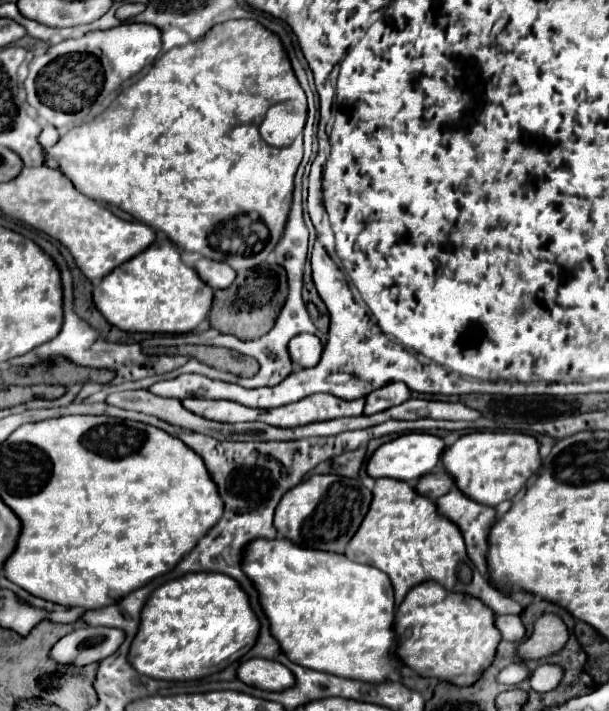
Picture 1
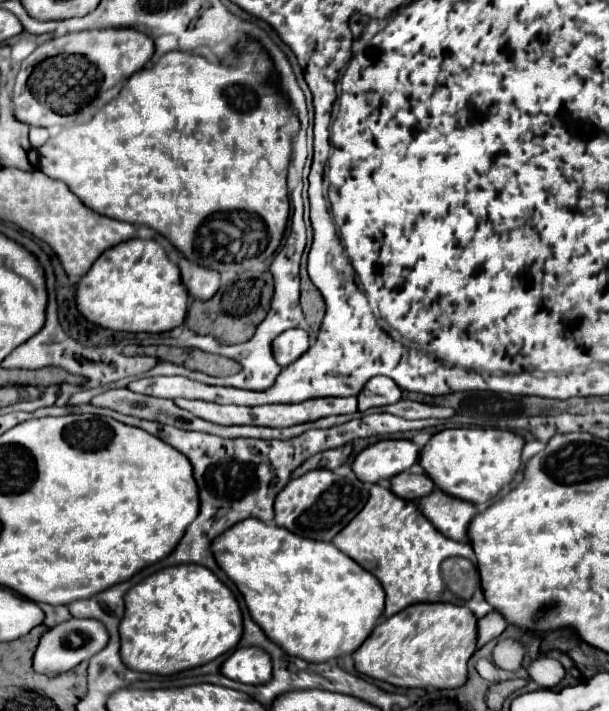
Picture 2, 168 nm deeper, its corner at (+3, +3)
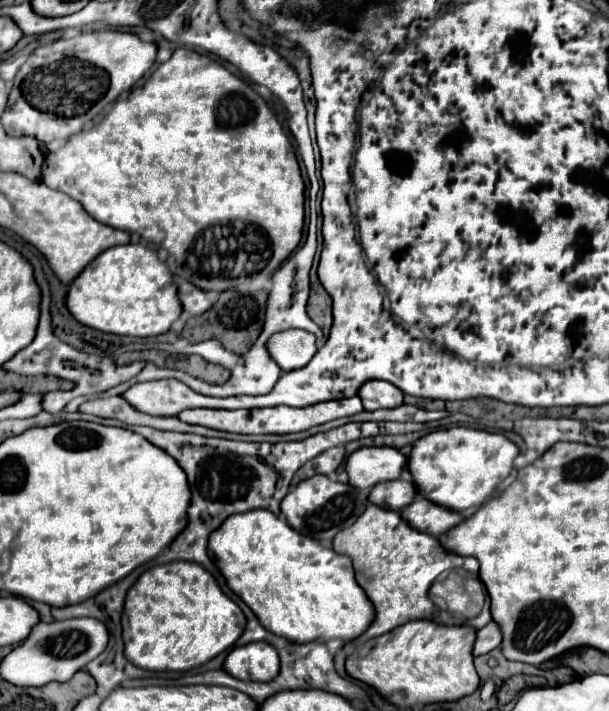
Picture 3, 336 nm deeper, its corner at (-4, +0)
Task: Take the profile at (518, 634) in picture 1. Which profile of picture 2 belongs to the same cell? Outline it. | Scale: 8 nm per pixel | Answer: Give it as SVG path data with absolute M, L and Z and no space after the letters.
M487 613L487 617L481 617L477 621L477 647L483 647L485 643L489 643L491 639L499 637L507 627L507 621L503 619L501 613Z

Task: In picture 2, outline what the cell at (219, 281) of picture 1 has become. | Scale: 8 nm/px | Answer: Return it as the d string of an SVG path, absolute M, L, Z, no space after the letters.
M179 257L181 281L191 299L207 301L219 289L219 273L211 273L211 269L199 269L199 265L191 265L191 261Z

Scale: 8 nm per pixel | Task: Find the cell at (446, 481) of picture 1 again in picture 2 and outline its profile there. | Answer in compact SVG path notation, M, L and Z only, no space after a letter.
M399 473L395 477L391 477L391 485L389 489L397 495L403 497L407 501L419 501L421 497L425 497L427 493L433 491L433 481L429 477L421 475L409 475L409 473Z

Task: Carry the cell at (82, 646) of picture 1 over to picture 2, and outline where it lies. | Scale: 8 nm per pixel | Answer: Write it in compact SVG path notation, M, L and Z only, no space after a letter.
M69 619L63 621L43 633L43 637L37 643L37 649L33 653L33 669L41 675L59 675L63 671L69 671L77 667L81 661L87 661L91 655L99 653L109 641L107 629L103 629L101 621L95 619Z

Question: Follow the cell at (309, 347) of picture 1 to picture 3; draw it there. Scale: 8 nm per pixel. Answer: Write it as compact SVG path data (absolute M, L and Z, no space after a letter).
M284 330L274 334L266 344L270 356L284 370L298 370L306 366L316 354L316 338L306 330Z

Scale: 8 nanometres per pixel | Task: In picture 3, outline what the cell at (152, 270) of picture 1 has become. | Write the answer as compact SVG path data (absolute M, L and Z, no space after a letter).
M124 244L104 250L70 284L66 304L80 324L116 336L160 336L182 314L174 276L156 250L144 244Z

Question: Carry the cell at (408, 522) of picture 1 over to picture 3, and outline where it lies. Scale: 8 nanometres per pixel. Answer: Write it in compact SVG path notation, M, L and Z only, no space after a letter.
M370 504L350 528L334 536L334 550L352 558L356 580L366 590L376 608L376 618L372 626L354 642L390 632L406 620L434 618L436 606L430 600L428 592L440 572L450 568L466 568L476 572L480 568L474 556L458 556L448 552L438 538L414 530L400 512L386 510L376 504Z

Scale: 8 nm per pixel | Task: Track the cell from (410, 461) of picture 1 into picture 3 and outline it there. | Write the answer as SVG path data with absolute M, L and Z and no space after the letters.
M360 448L346 460L348 482L354 488L372 488L378 482L400 478L406 464L408 456L404 456L398 448Z

